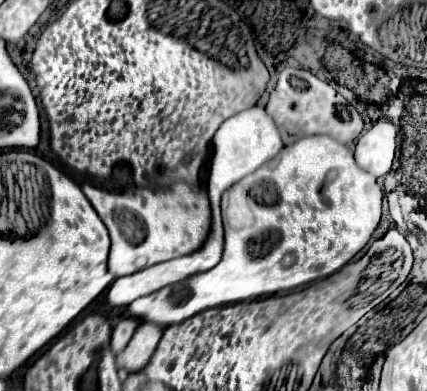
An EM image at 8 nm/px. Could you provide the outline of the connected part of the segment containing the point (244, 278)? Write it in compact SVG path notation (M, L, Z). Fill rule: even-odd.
M324 135L302 137L296 143L286 145L274 159L264 163L252 175L234 183L222 195L224 253L220 263L214 265L214 269L194 273L180 283L166 285L146 297L136 299L127 306L126 313L160 327L170 327L206 309L254 301L258 297L268 297L278 291L292 291L312 281L326 279L342 269L370 241L374 229L380 223L380 203L382 191L376 185L376 177L356 165L352 149ZM286 253L296 255L296 265L290 269L282 267L282 257Z

